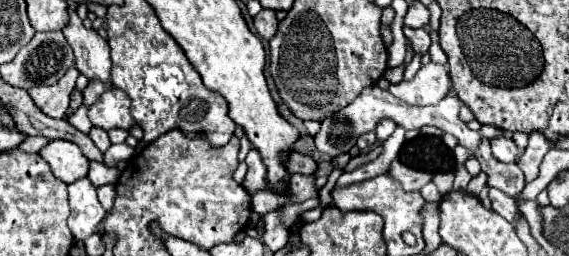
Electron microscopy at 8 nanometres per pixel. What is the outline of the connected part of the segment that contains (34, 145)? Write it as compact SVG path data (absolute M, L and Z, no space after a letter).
M42 136L27 137L19 146L27 153L38 153L42 147L48 143L48 139Z

